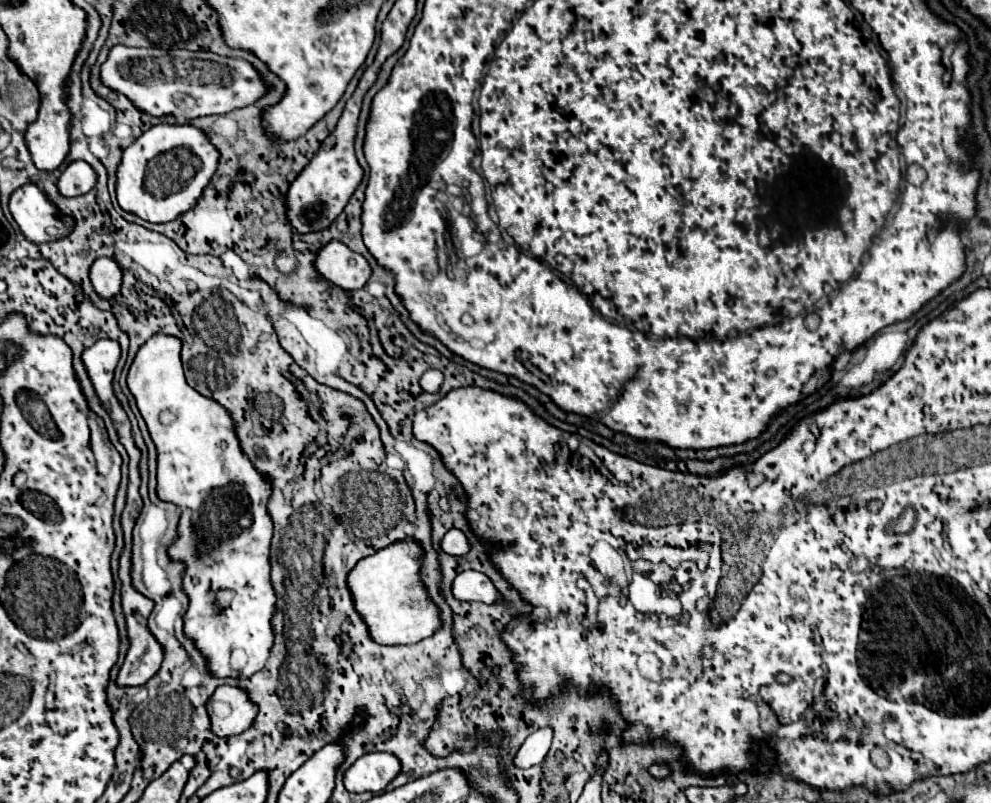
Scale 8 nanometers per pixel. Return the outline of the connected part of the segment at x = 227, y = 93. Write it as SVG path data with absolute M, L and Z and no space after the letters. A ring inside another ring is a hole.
M112 46L108 60L100 66L102 86L124 94L130 102L150 116L174 116L192 120L198 116L226 114L256 102L266 86L246 60L234 60L212 52L162 50Z

